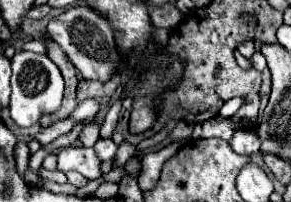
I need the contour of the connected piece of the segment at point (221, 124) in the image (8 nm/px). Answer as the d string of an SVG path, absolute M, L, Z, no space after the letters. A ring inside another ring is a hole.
M217 117L217 119L209 119L207 123L201 123L201 125L195 125L193 129L193 139L207 139L207 137L221 137L225 141L231 139L231 135L235 133L233 129L233 123L229 119L223 119L223 117Z

